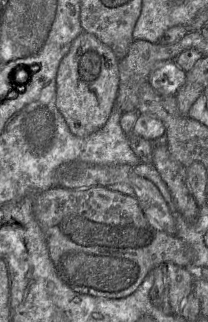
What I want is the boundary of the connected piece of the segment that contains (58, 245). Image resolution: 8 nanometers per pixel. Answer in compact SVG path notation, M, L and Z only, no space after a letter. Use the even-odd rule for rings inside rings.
M107 187L87 189L50 188L36 195L33 213L46 238L49 255L58 277L73 291L94 297L121 299L131 295L155 268L168 262L191 268L191 247L176 235L154 229L144 216L135 197Z

